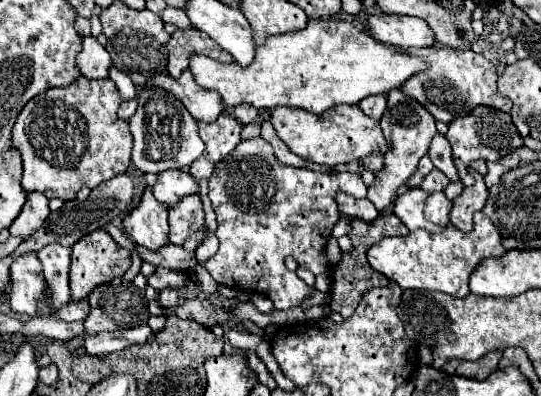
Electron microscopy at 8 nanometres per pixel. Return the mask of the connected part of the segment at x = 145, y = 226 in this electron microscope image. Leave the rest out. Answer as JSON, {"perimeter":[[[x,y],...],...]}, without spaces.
{"perimeter":[[[151,188],[145,190],[139,206],[123,220],[125,232],[131,236],[131,240],[147,250],[157,250],[167,240],[167,216],[153,216],[153,212],[165,212],[167,206],[157,202]]]}

